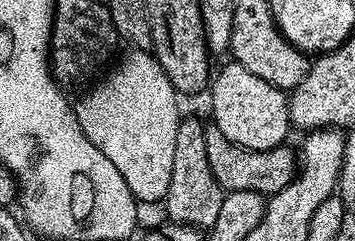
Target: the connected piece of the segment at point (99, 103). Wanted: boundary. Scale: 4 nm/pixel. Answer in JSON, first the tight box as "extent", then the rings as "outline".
{"extent":[75,51,183,202],"outline":[[[149,51],[129,54],[82,99],[75,112],[83,135],[119,167],[123,183],[131,187],[138,202],[164,202],[171,183],[171,163],[175,159],[175,131],[183,116],[177,110],[179,94],[167,79],[163,67]]]}

